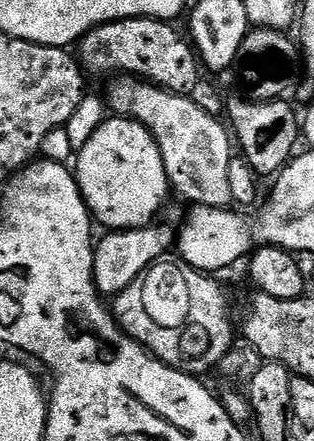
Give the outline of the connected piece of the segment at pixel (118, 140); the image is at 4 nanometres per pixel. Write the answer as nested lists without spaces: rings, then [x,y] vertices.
[[[116,116],[106,117],[105,122],[83,144],[83,148],[75,154],[75,177],[77,187],[85,197],[85,205],[88,206],[90,215],[98,223],[101,222],[110,231],[138,230],[140,226],[148,226],[153,218],[161,210],[165,197],[171,194],[169,177],[163,164],[163,156],[157,147],[157,139],[141,122],[133,122],[129,118]]]

